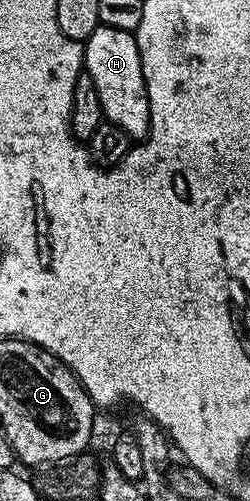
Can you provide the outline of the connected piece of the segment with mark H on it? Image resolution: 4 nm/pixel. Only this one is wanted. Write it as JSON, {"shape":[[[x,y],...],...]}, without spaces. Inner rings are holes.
{"shape":[[[100,24],[83,42],[83,69],[91,75],[105,120],[123,127],[130,139],[149,136],[151,103],[143,79],[140,44],[130,30]]]}

